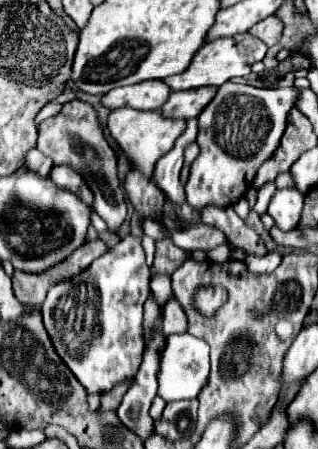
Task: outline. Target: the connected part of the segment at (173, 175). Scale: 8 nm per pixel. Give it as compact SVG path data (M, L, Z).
M190 119L186 131L178 137L174 147L156 161L152 181L166 193L166 197L174 203L184 203L184 186L180 183L180 169L184 163L184 149L192 141L196 141L198 135L198 119Z

